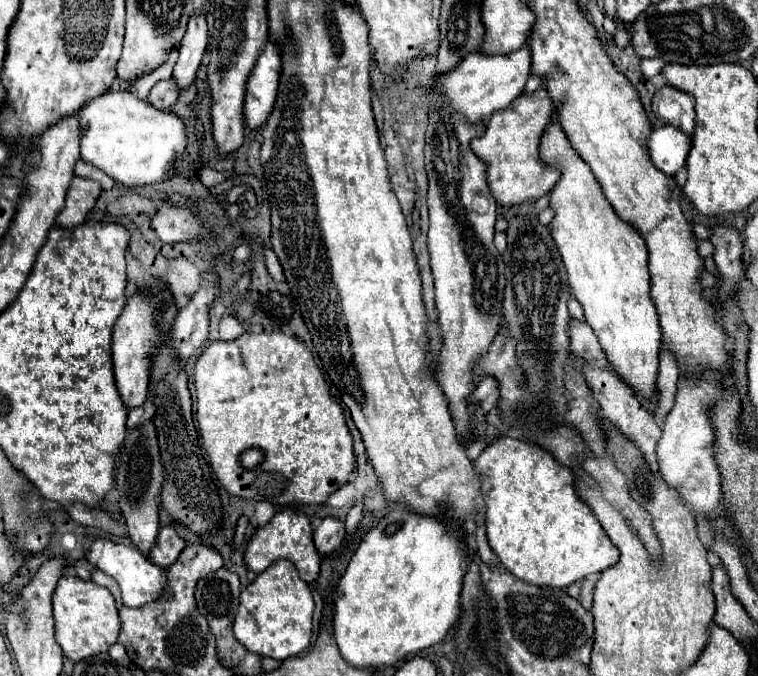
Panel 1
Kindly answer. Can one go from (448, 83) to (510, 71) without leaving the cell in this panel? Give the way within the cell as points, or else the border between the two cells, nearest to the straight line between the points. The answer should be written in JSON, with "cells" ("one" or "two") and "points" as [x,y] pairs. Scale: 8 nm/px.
{"cells":"one","points":[[484,72]]}

